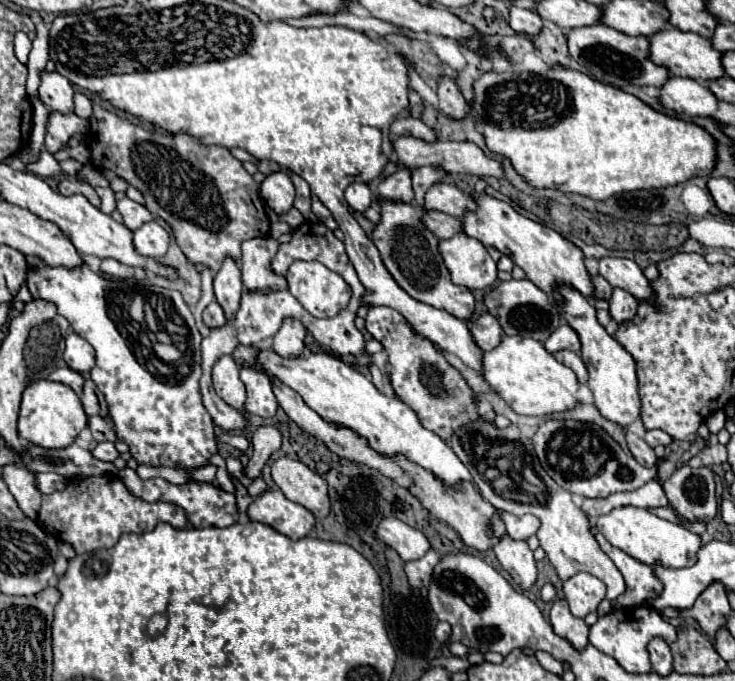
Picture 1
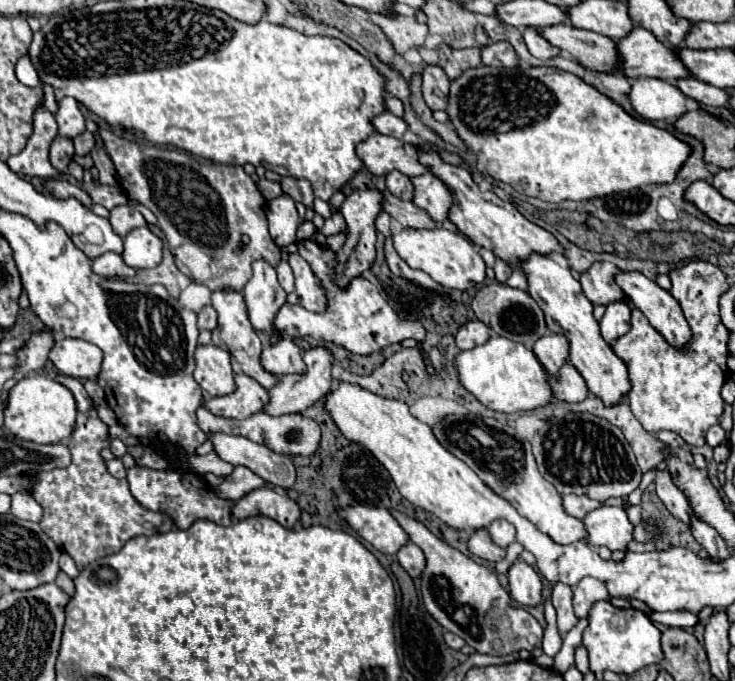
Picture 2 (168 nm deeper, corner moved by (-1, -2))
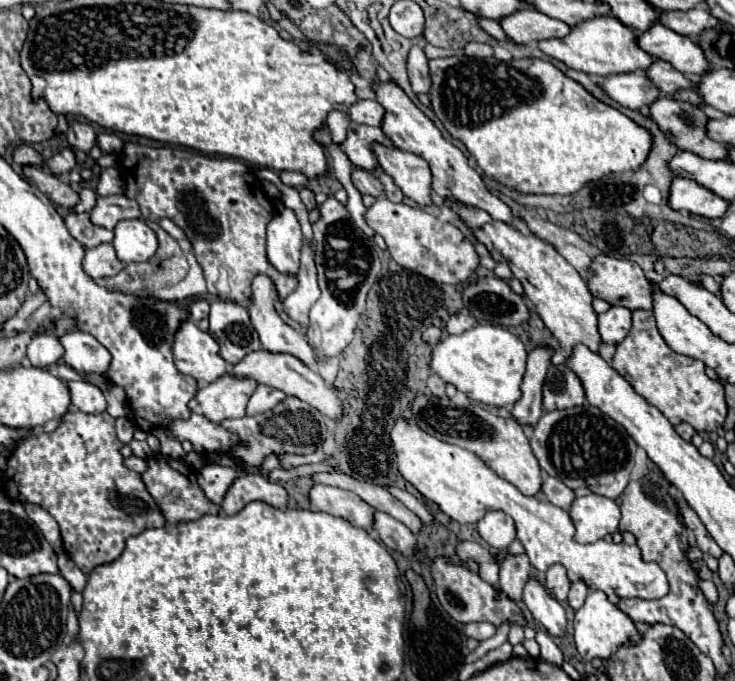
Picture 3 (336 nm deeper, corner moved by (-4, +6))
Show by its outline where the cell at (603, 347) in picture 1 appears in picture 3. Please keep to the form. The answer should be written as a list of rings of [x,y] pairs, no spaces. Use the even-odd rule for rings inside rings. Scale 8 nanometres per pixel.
[[[443,200],[443,204],[451,208],[465,222],[465,226],[477,238],[477,242],[481,242],[489,250],[491,258],[495,262],[507,262],[513,276],[521,282],[525,296],[531,300],[531,304],[535,306],[547,328],[559,340],[559,348],[557,352],[553,352],[549,360],[551,366],[559,366],[569,356],[571,348],[579,342],[597,352],[601,338],[597,332],[597,314],[591,306],[593,296],[585,280],[579,276],[579,272],[551,244],[543,242],[533,234],[525,236],[525,232],[507,222],[493,220],[485,210],[459,204],[457,200]]]

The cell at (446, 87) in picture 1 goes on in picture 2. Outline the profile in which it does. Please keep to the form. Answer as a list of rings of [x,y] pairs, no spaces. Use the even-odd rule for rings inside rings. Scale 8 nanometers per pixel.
[[[426,66],[422,72],[422,94],[426,104],[432,110],[446,110],[448,108],[448,88],[450,78],[438,66]]]

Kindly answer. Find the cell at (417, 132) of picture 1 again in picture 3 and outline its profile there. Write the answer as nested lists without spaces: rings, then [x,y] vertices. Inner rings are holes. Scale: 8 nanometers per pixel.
[[[359,100],[349,108],[349,116],[357,124],[379,126],[385,116],[385,110],[375,100]]]

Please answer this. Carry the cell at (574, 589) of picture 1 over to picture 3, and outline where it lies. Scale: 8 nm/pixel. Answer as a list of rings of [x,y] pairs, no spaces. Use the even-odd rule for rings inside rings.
[[[575,582],[571,584],[571,590],[569,590],[569,596],[567,596],[567,602],[571,608],[581,608],[583,602],[585,602],[585,596],[587,596],[587,586],[583,582]]]

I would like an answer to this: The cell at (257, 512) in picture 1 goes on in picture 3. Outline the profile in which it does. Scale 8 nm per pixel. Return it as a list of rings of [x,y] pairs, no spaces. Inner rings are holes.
[[[239,476],[233,480],[231,488],[227,490],[227,496],[223,498],[223,512],[225,514],[237,514],[243,506],[249,502],[267,502],[275,508],[287,506],[287,492],[281,484],[267,482],[263,476]]]

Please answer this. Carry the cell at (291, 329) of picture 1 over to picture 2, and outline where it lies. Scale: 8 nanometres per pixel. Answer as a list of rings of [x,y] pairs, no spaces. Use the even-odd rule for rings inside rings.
[[[282,336],[276,344],[268,344],[264,346],[262,352],[262,366],[276,374],[300,374],[306,370],[306,364],[302,360],[302,350],[298,348],[298,344],[286,336]]]

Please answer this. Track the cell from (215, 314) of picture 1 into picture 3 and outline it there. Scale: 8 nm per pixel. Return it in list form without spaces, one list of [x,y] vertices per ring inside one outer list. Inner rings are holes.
[[[195,300],[187,306],[187,310],[189,310],[189,318],[193,322],[199,322],[201,318],[209,316],[209,302],[207,300]]]

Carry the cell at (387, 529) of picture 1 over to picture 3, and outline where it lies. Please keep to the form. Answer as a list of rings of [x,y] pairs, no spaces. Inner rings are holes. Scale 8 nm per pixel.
[[[315,484],[309,490],[309,502],[315,510],[327,512],[331,516],[345,518],[353,526],[361,526],[361,528],[369,530],[371,524],[373,524],[375,508],[365,504],[353,492],[333,488],[333,486],[325,486],[325,484]]]

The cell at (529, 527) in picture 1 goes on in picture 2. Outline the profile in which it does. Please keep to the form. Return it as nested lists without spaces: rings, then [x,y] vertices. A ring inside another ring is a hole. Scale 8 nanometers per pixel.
[[[494,520],[488,526],[488,532],[490,532],[492,540],[502,548],[506,548],[508,544],[512,544],[516,540],[516,528],[512,528],[512,524],[508,520]]]

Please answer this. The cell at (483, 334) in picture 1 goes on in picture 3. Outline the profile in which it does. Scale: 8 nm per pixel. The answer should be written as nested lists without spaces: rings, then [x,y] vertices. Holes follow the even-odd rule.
[[[453,314],[449,320],[447,320],[447,332],[449,334],[461,334],[469,328],[475,326],[475,318],[473,316],[467,316],[467,314]]]

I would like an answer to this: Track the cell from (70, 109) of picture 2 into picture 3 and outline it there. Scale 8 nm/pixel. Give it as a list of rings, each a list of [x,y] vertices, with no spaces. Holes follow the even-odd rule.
[[[73,122],[73,124],[69,124],[69,130],[65,136],[67,136],[67,142],[71,148],[77,148],[83,152],[89,152],[97,144],[97,134],[91,128],[91,124]]]

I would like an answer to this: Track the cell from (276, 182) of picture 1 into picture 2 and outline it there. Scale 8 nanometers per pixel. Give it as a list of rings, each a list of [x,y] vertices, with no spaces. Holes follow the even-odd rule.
[[[282,194],[270,200],[266,216],[268,216],[270,234],[278,246],[296,242],[296,228],[298,228],[300,216],[296,212],[296,202],[288,194]]]

